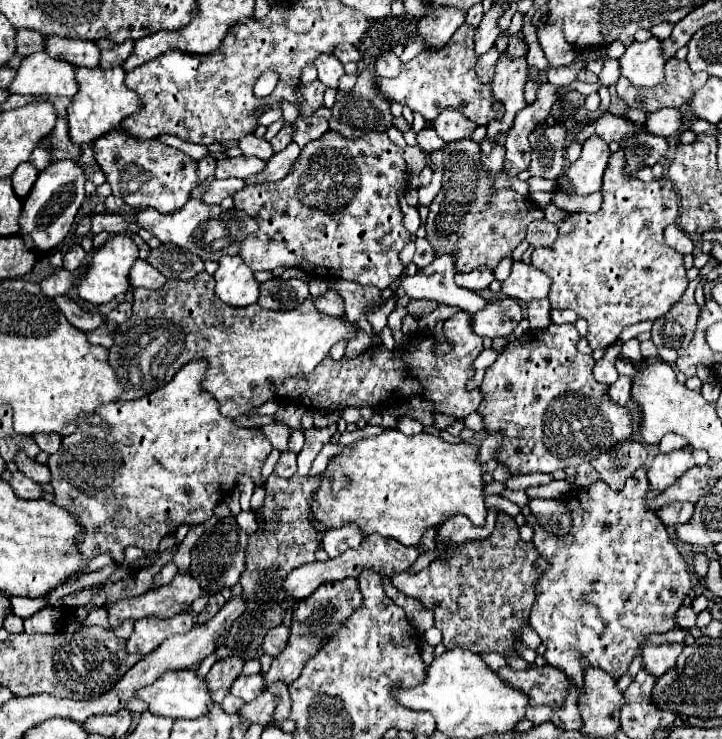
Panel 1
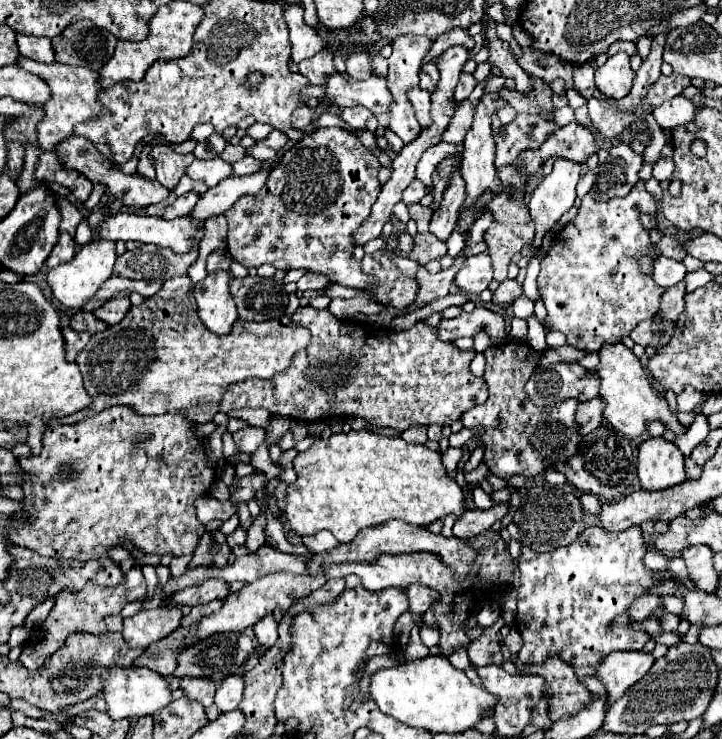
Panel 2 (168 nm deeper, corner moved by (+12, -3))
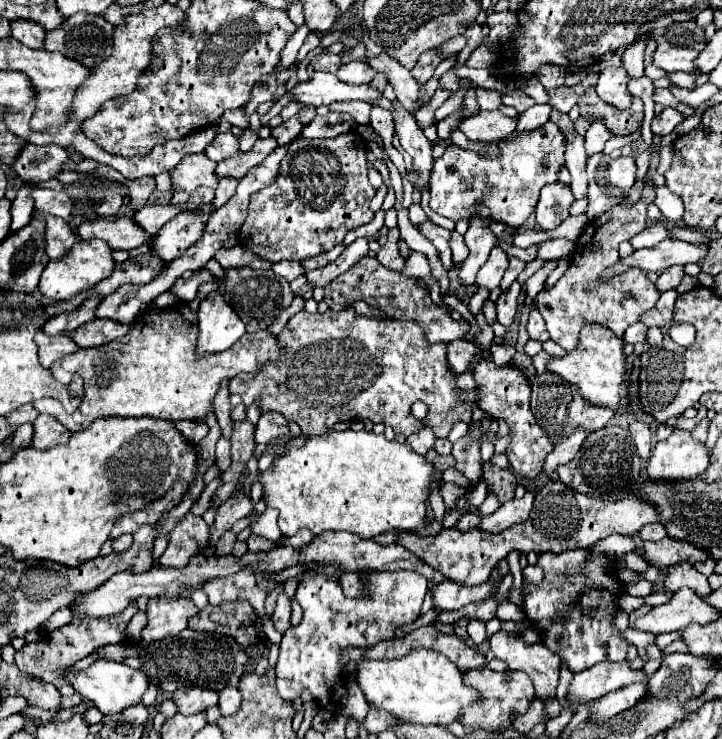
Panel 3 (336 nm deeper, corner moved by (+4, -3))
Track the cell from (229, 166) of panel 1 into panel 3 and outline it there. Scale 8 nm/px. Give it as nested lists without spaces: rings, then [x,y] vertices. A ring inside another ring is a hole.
[[[204,153],[186,155],[172,169],[172,183],[176,185],[176,189],[182,189],[186,193],[192,193],[200,185],[216,189],[218,181],[220,179],[216,177],[216,163],[208,159]]]

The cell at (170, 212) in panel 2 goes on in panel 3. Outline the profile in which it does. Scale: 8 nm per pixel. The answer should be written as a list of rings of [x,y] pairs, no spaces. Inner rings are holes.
[[[186,203],[182,205],[146,205],[140,211],[136,211],[136,223],[140,223],[140,227],[146,227],[148,233],[158,233],[160,227],[164,223],[168,223],[168,219],[176,217],[178,213],[182,213],[186,209]]]

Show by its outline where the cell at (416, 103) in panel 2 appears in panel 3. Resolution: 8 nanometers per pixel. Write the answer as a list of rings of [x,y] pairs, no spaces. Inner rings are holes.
[[[380,55],[380,57],[374,57],[374,59],[366,59],[366,61],[376,71],[388,73],[388,81],[392,83],[396,97],[400,99],[400,103],[404,103],[404,107],[408,111],[418,111],[418,109],[422,109],[424,105],[430,103],[430,101],[426,101],[426,103],[420,105],[420,91],[422,91],[424,85],[420,81],[416,81],[404,65],[396,63],[396,59],[392,59],[388,55]]]

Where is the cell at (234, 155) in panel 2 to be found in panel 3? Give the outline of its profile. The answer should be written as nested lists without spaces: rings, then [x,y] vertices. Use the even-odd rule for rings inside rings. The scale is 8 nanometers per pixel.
[[[220,133],[214,137],[214,141],[204,149],[204,153],[212,159],[212,161],[222,161],[222,159],[228,159],[236,153],[240,153],[238,149],[238,139],[232,135],[232,133]]]

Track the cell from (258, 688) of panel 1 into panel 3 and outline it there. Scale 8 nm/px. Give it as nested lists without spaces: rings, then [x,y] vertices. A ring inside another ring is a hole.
[[[224,687],[220,691],[220,703],[218,703],[218,707],[220,707],[222,715],[236,713],[240,709],[240,705],[242,705],[242,695],[240,695],[240,691],[236,687]]]

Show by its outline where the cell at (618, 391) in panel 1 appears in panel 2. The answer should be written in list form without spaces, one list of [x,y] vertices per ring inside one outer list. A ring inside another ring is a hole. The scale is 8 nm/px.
[[[598,397],[592,401],[580,403],[580,407],[576,411],[576,427],[580,427],[580,435],[586,435],[586,433],[594,431],[596,427],[600,427],[602,409],[604,409],[604,401]]]

